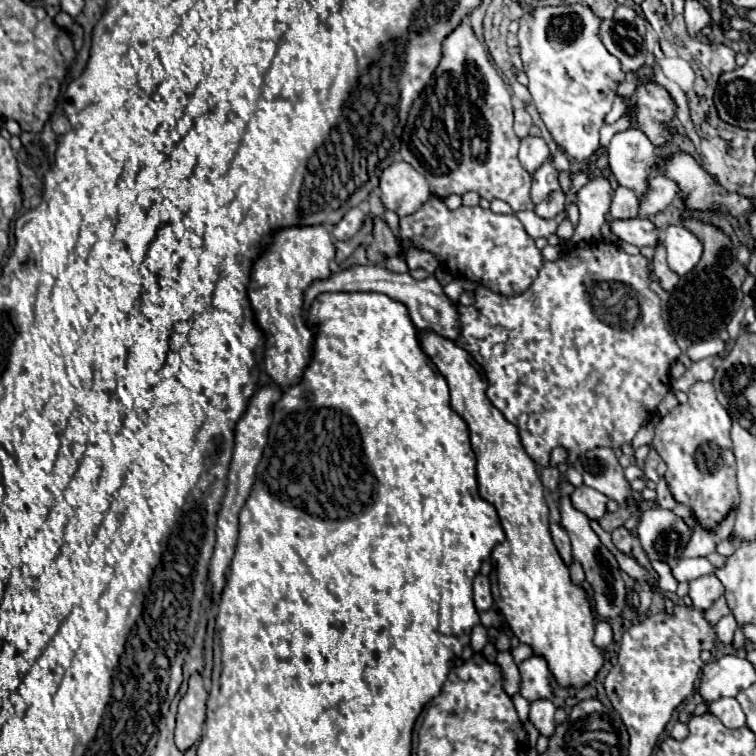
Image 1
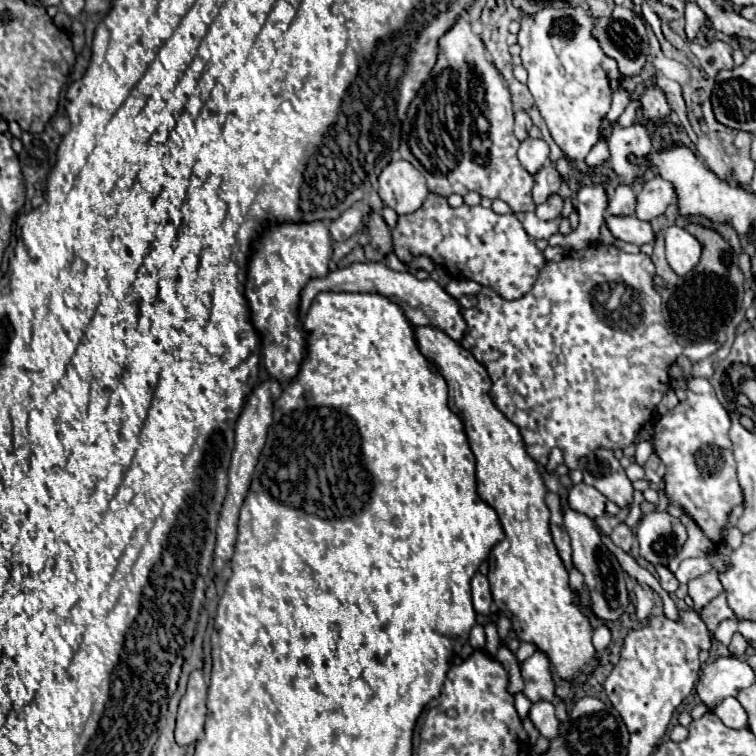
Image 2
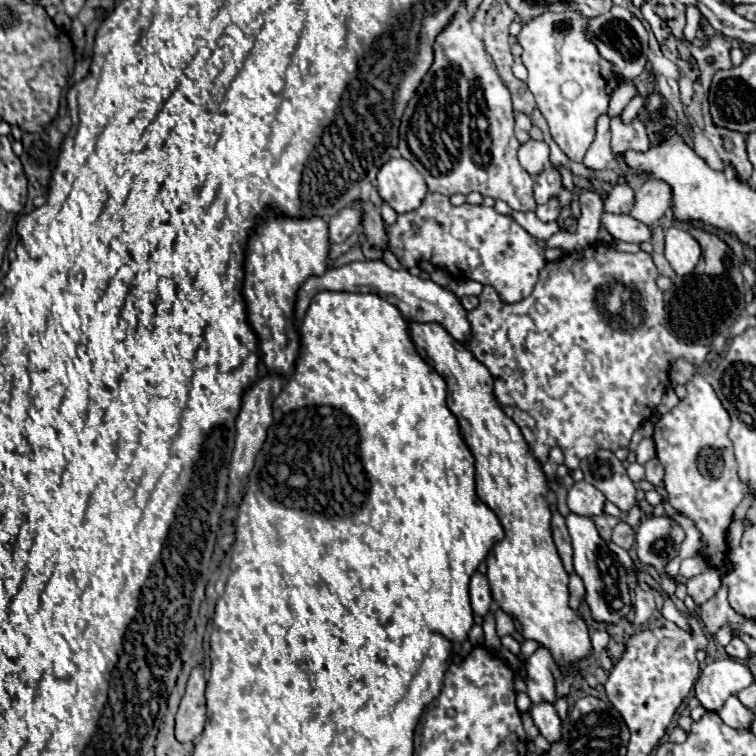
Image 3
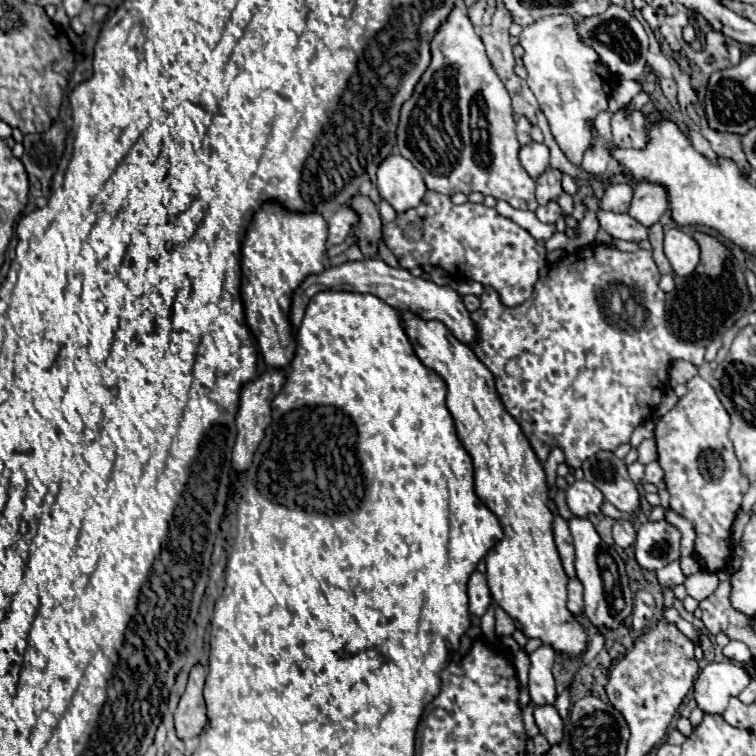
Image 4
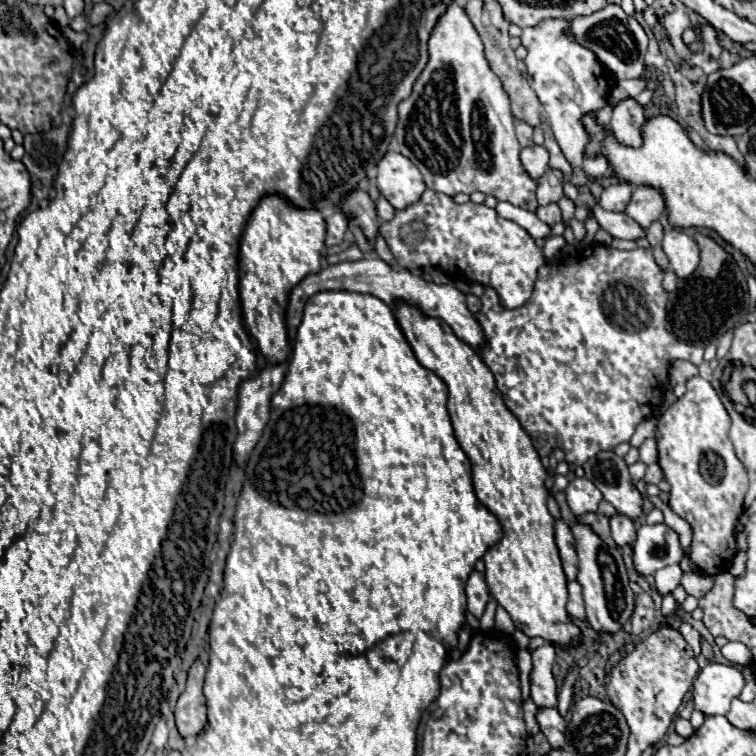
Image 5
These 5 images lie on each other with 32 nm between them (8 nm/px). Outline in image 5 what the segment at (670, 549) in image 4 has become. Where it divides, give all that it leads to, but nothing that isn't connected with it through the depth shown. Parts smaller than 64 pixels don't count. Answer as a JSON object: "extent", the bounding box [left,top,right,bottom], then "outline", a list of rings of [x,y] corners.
{"extent":[634,524,682,576],"outline":[[[642,524],[638,528],[638,538],[634,542],[634,564],[644,576],[654,574],[658,568],[668,564],[678,564],[682,558],[678,534],[660,524]]]}

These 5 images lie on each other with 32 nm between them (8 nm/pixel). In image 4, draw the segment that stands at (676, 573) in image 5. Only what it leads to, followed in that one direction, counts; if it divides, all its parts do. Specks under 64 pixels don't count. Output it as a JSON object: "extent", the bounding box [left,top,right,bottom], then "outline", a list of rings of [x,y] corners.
{"extent":[656,560,684,586],"outline":[[[674,560],[672,564],[664,566],[656,572],[660,586],[678,586],[684,582],[684,574],[680,572],[680,560]]]}

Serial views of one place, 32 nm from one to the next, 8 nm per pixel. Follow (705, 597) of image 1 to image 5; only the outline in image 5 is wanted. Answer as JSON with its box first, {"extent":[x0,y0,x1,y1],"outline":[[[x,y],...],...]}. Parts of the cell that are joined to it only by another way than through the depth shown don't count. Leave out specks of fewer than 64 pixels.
{"extent":[682,572,716,600],"outline":[[[690,572],[690,574],[682,576],[684,590],[698,600],[714,588],[714,582],[716,582],[714,576],[708,576],[708,574],[702,574],[702,572]]]}

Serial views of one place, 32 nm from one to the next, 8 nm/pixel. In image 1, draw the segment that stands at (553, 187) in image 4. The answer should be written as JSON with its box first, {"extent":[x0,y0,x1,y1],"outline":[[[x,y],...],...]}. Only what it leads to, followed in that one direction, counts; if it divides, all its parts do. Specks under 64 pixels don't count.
{"extent":[530,160,558,204],"outline":[[[546,160],[534,174],[532,174],[532,190],[530,198],[534,204],[544,200],[552,190],[558,190],[558,170],[552,166],[550,160]]]}

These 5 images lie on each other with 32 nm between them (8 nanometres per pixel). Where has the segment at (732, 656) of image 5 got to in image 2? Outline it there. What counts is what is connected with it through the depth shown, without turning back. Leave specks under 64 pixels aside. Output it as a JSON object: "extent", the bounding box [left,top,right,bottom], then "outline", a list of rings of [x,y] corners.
{"extent":[728,632,748,656],"outline":[[[736,632],[728,648],[730,648],[730,652],[732,652],[734,656],[742,656],[742,654],[748,650],[748,642],[746,642],[746,638],[744,638],[740,632]]]}

